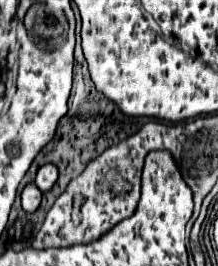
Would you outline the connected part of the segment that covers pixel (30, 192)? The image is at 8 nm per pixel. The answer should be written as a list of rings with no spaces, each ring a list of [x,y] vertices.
[[[34,182],[22,190],[22,208],[26,212],[34,212],[40,206],[40,200],[42,200],[42,192],[38,190],[38,186],[34,186]]]

